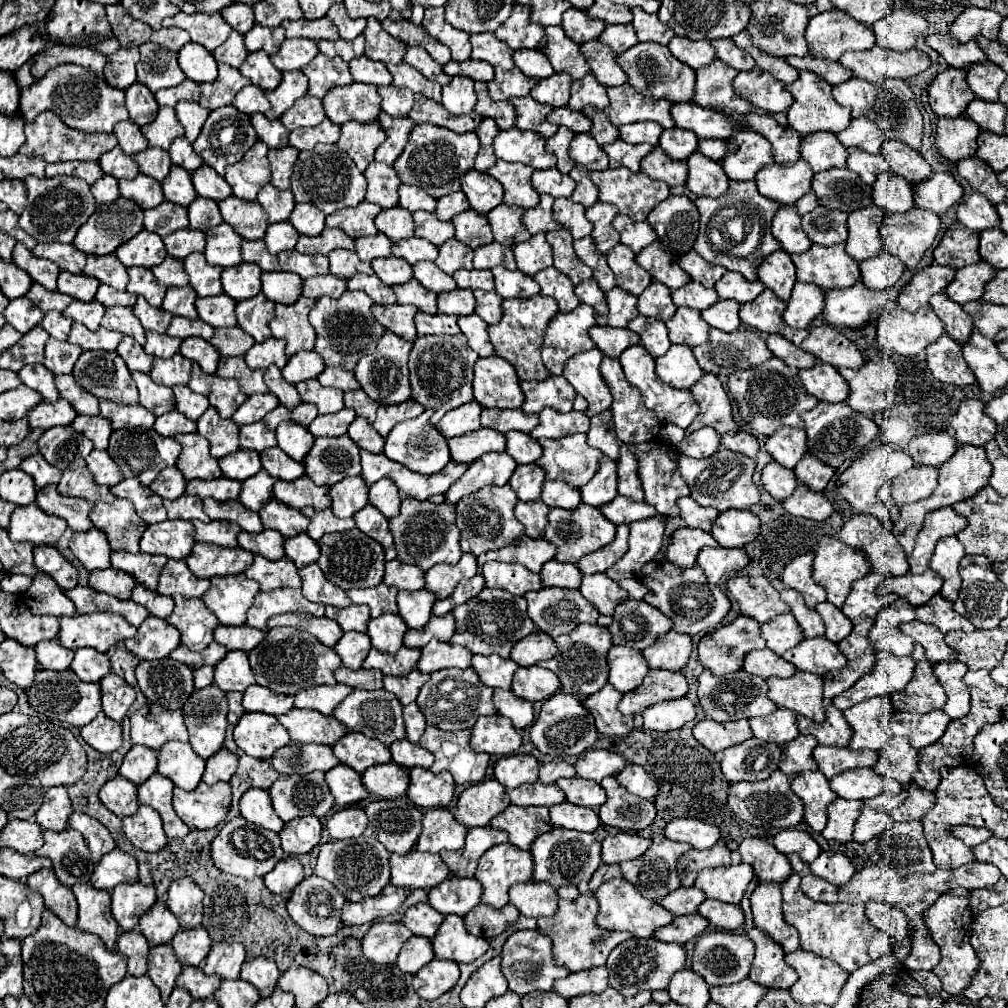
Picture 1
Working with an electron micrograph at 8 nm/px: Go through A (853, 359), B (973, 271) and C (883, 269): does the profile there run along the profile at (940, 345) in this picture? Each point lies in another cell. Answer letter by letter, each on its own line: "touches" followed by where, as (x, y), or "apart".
A: apart
B: apart
C: apart

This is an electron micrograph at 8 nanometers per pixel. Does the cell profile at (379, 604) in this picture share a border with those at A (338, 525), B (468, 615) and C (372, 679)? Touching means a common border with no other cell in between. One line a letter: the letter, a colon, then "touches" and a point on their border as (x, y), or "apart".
A: apart
B: apart
C: apart

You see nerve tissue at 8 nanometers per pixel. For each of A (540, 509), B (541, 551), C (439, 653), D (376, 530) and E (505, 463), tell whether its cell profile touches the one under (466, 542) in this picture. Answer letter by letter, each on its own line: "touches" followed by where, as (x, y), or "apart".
A: touches (518, 519)
B: touches (502, 547)
C: apart
D: apart
E: touches (479, 489)

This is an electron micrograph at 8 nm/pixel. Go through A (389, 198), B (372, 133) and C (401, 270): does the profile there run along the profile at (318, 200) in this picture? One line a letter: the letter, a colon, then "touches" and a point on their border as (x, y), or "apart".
A: touches (366, 185)
B: touches (350, 157)
C: apart

